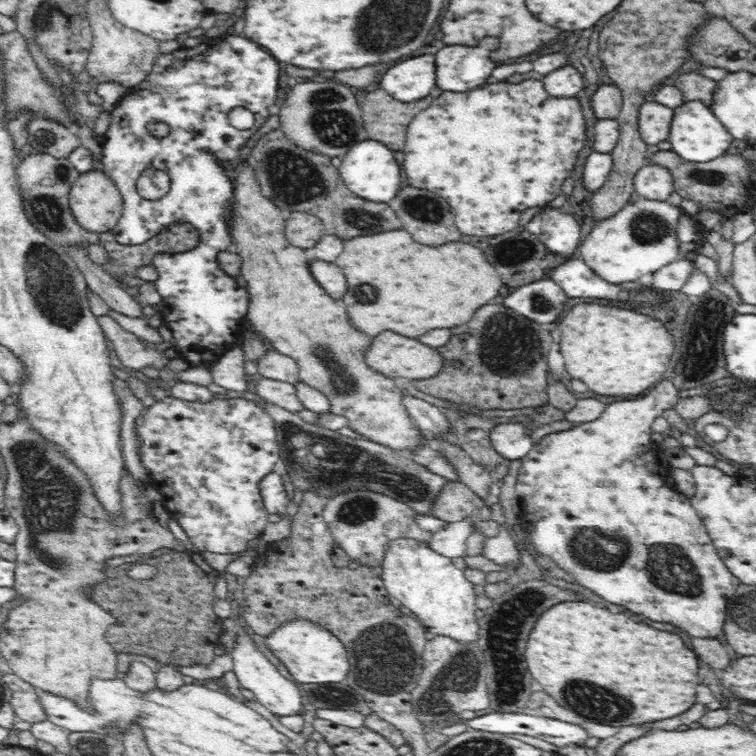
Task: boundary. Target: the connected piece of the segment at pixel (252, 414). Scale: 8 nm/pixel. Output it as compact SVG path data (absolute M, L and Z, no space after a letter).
M167 396L158 400L153 406L144 408L141 415L136 421L136 433L141 442L138 453L141 457L142 465L145 466L152 476L151 484L162 494L162 501L165 508L170 513L170 517L186 531L190 543L194 547L198 547L198 552L216 552L216 554L236 554L245 551L248 548L248 542L254 538L261 536L268 522L268 511L265 509L263 498L260 493L260 484L262 480L271 474L274 470L274 464L280 460L280 449L277 441L276 429L274 428L274 420L262 406L254 401L248 401L240 398L230 398L229 400L213 399L208 403L188 402Z

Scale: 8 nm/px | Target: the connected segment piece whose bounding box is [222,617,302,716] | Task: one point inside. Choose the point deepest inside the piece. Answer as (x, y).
(254, 672)

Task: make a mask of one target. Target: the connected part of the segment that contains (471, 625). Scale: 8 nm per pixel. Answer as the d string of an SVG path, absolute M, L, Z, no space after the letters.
M398 538L388 544L381 567L381 577L389 592L388 596L400 600L423 629L462 644L478 640L479 623L475 616L477 608L474 587L464 577L463 567L458 561L434 552L426 542Z

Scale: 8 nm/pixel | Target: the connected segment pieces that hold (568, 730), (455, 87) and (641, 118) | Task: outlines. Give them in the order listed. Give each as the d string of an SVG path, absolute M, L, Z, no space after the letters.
M524 713L474 716L474 720L468 720L468 724L465 725L469 729L487 733L532 736L559 746L560 749L568 744L584 746L589 737L588 732L571 719L553 719Z
M486 37L478 46L444 46L440 52L436 52L436 78L438 86L444 91L466 92L480 84L484 84L494 70L494 62L489 58L491 51L499 46L498 38Z
M646 101L640 106L638 114L638 130L644 142L657 145L668 141L673 109L656 101Z

